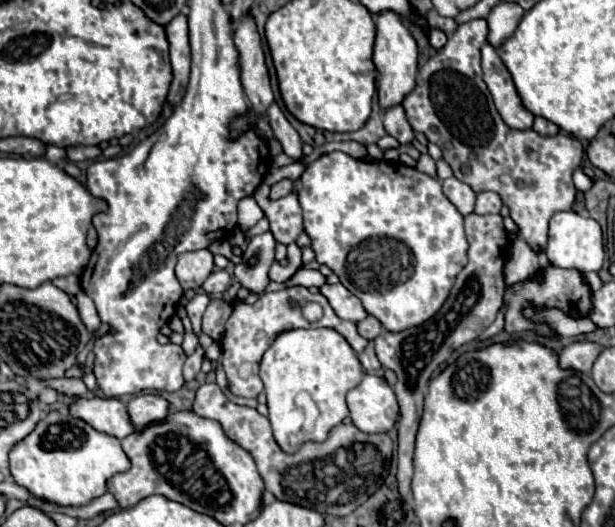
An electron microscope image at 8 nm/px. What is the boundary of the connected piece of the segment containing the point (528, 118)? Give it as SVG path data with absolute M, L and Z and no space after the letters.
M491 44L481 48L481 72L505 124L515 130L533 128L533 114L521 106L521 98L515 90L511 74Z

